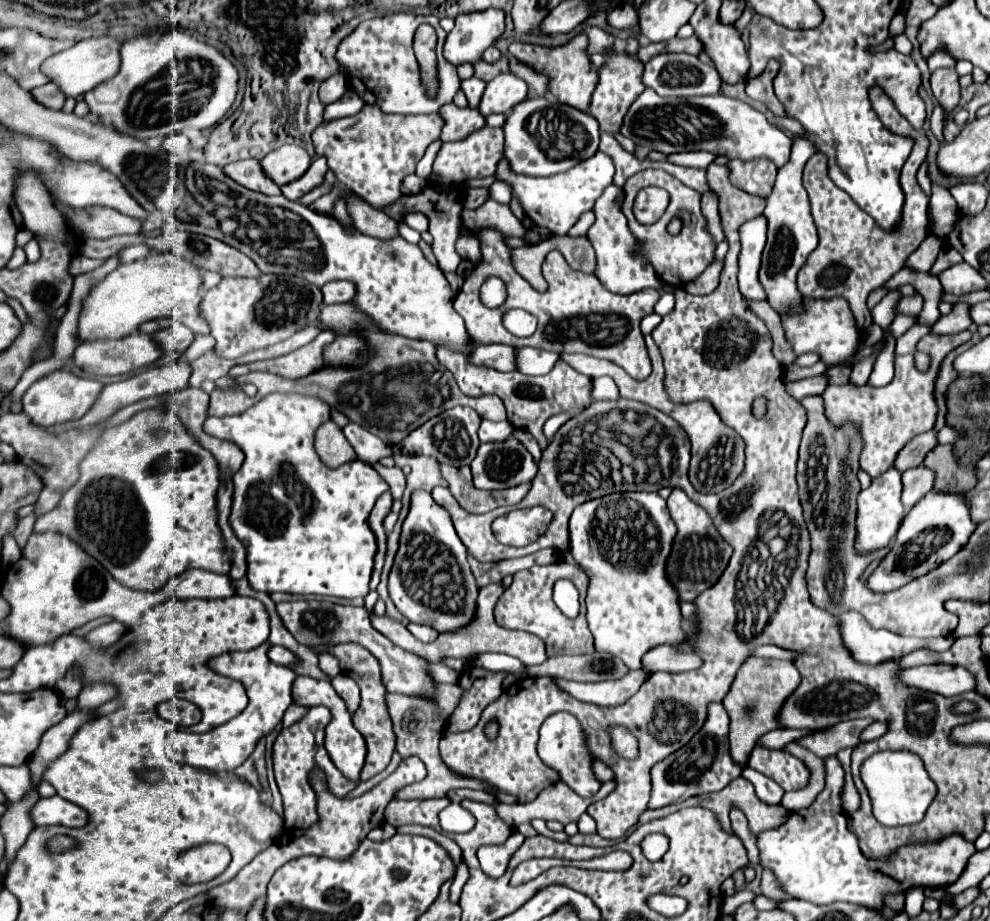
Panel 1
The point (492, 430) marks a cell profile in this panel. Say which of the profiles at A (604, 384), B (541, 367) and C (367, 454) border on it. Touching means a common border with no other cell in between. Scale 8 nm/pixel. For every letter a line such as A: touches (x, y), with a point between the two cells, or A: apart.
A: apart
B: apart
C: apart

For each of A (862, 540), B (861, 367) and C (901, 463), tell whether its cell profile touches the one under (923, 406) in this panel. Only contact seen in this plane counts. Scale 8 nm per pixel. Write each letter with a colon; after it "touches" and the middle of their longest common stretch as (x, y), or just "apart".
A: touches (882, 472)
B: touches (855, 385)
C: touches (906, 443)

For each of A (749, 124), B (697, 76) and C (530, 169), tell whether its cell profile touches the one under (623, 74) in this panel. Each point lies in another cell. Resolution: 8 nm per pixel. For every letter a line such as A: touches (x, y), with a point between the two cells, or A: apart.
A: touches (628, 110)
B: touches (641, 78)
C: touches (596, 120)

